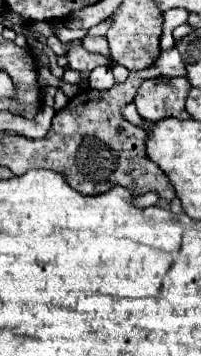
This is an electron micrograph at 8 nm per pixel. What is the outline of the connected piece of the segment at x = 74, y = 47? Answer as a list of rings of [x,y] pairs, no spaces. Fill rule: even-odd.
[[[71,40],[71,42],[67,42],[67,54],[65,56],[67,56],[69,68],[81,70],[85,74],[89,74],[97,66],[111,66],[111,62],[107,62],[103,56],[87,52],[83,48],[83,40]]]

